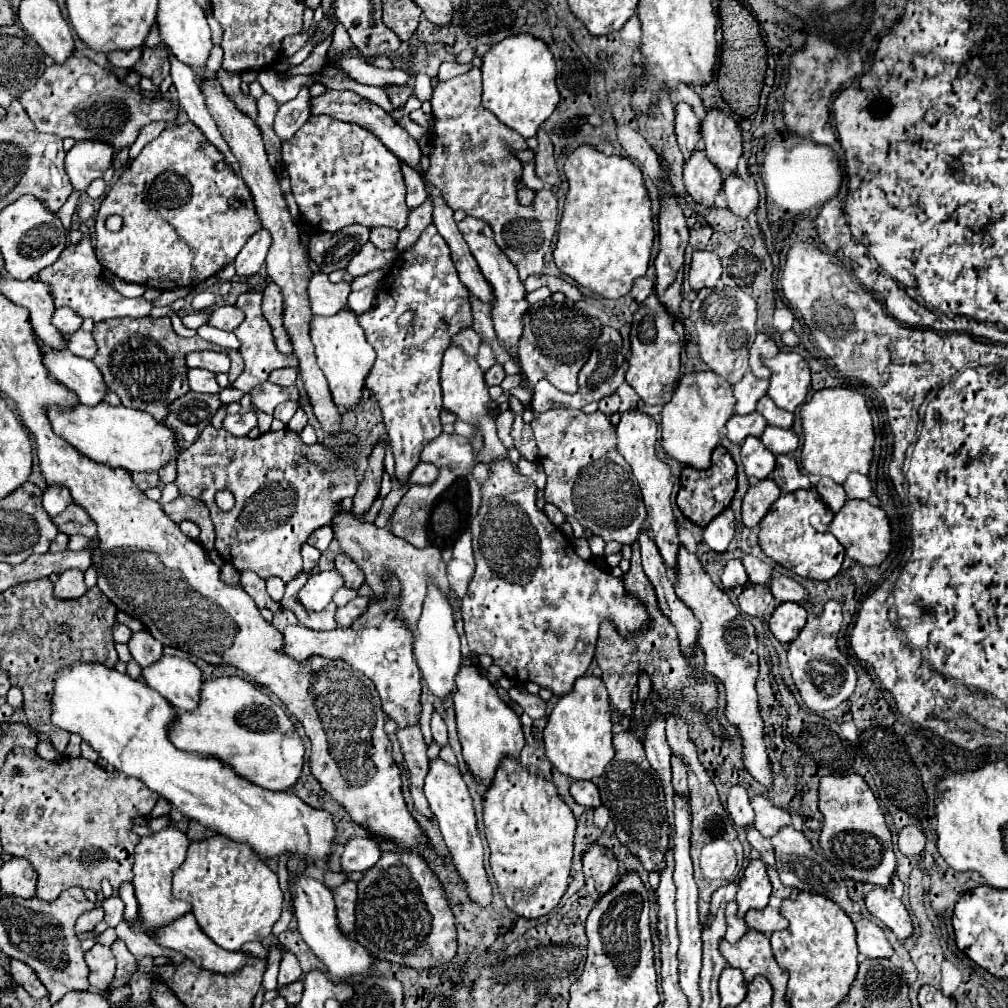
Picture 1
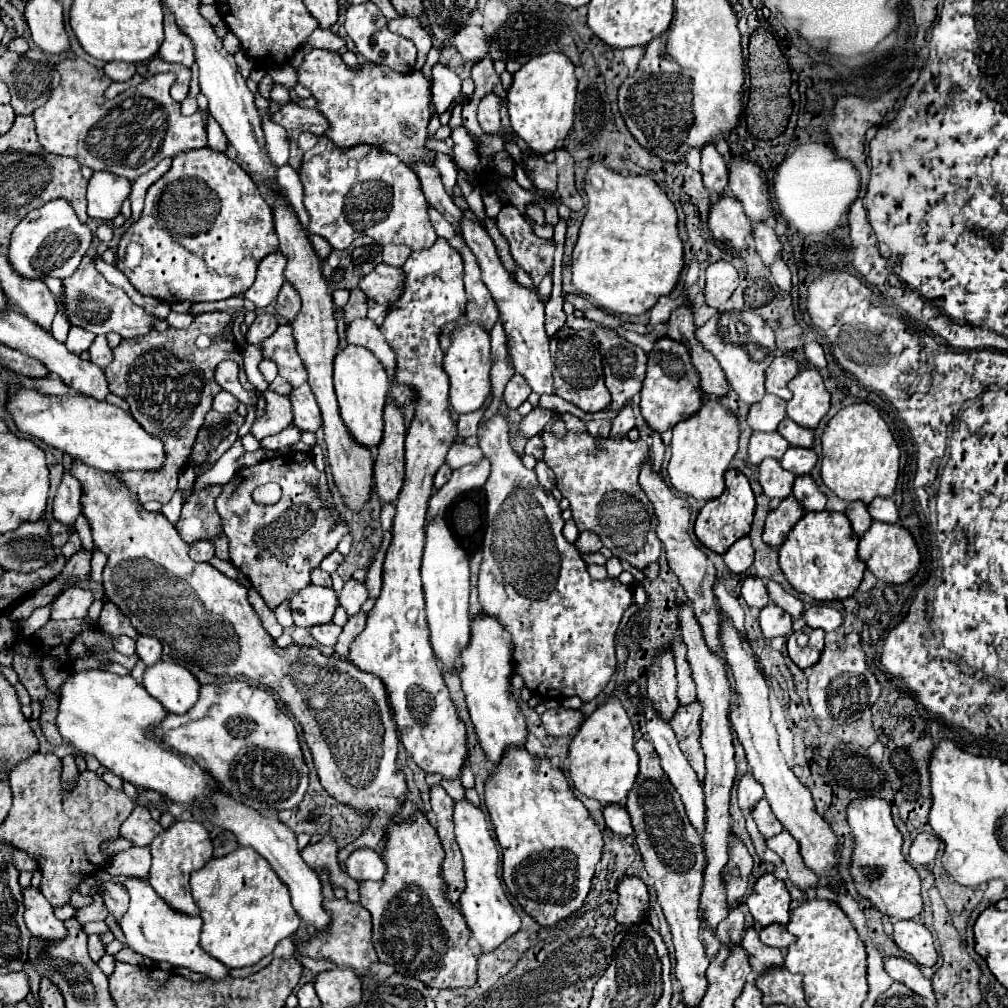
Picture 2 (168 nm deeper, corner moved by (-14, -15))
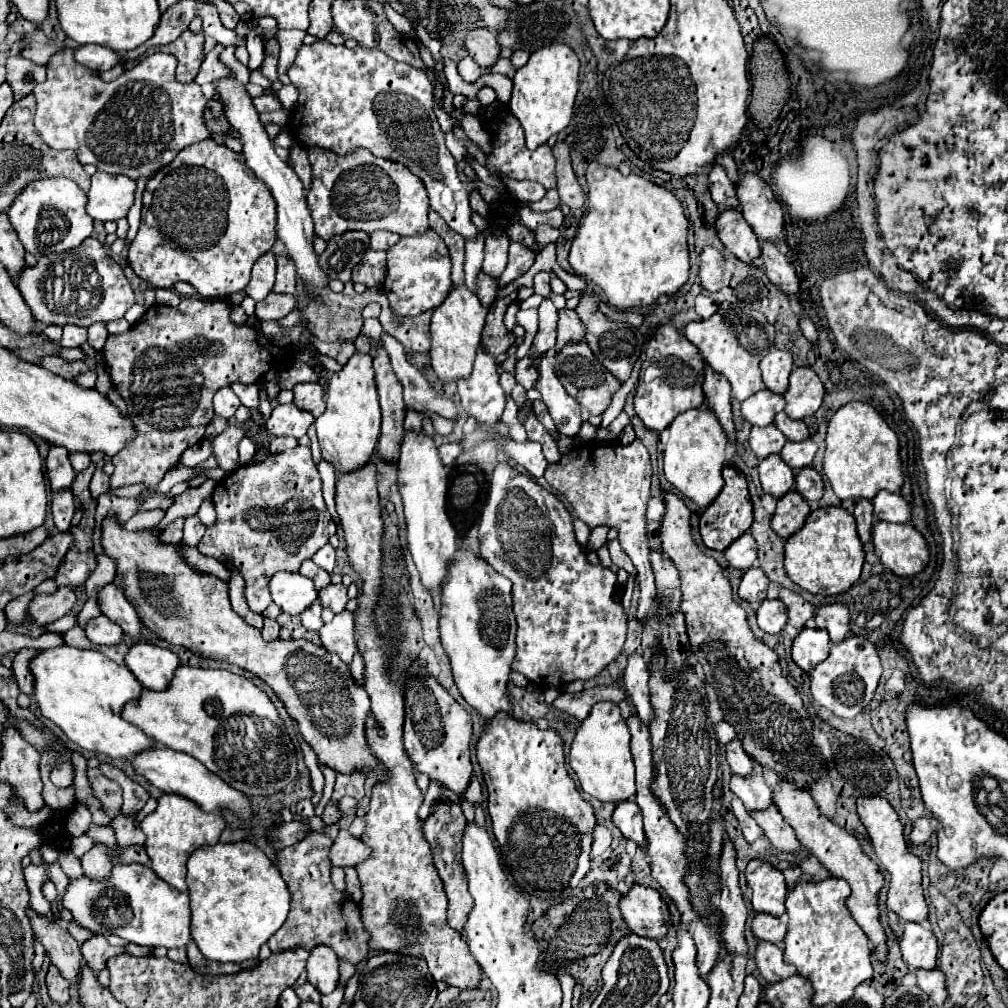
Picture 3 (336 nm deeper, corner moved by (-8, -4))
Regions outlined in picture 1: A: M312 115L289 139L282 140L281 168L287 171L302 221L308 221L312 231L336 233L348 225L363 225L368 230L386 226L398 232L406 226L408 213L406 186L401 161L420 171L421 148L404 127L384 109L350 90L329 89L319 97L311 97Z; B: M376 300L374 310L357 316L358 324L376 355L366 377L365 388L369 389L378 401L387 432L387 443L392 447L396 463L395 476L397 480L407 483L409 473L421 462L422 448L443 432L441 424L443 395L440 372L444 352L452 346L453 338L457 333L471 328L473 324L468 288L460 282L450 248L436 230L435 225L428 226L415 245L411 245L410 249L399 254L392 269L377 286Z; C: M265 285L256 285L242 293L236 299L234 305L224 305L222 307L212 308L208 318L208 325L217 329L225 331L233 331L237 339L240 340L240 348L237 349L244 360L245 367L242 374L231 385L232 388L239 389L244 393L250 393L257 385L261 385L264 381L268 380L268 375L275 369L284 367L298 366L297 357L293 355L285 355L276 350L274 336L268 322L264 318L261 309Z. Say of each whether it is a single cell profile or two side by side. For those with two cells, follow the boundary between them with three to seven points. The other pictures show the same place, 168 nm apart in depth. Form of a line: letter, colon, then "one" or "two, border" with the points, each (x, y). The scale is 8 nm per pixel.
A: two, border (312, 115), (323, 113), (339, 120), (359, 124), (370, 131), (401, 160)
B: one
C: two, border (235, 304), (243, 313), (243, 318), (232, 330)

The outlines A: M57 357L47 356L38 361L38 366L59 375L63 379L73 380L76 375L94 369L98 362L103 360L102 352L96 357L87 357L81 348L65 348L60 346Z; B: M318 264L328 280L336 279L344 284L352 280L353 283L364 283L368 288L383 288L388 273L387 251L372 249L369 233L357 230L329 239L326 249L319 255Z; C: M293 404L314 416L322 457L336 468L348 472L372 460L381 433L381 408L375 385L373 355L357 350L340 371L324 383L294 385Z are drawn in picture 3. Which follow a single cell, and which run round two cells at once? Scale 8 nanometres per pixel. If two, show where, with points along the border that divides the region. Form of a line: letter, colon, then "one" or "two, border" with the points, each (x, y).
A: two, border (58, 356), (70, 362), (87, 357)
B: two, border (371, 248), (351, 270), (351, 279)
C: two, border (325, 384), (325, 408), (315, 420)

